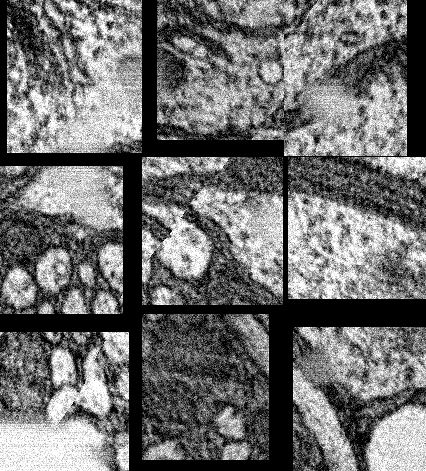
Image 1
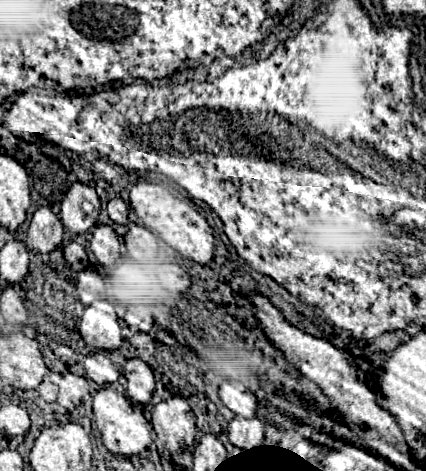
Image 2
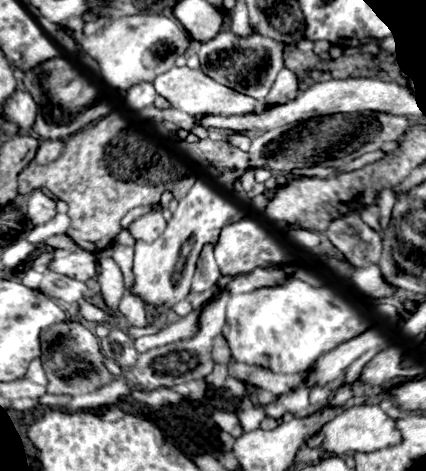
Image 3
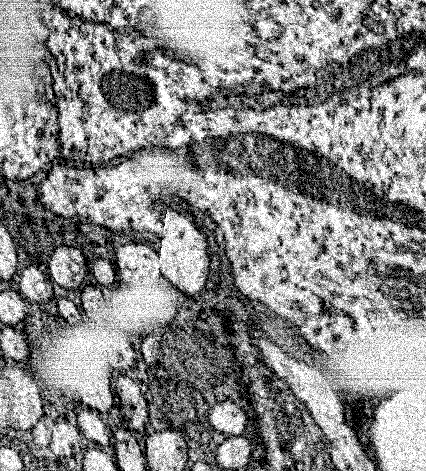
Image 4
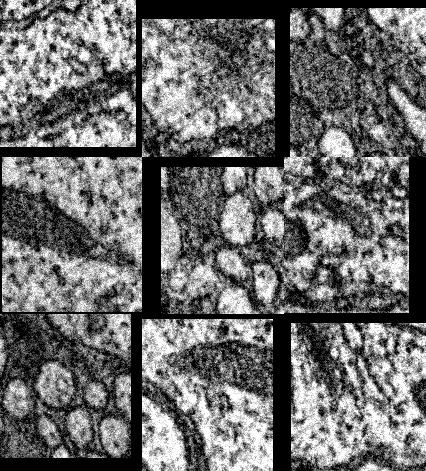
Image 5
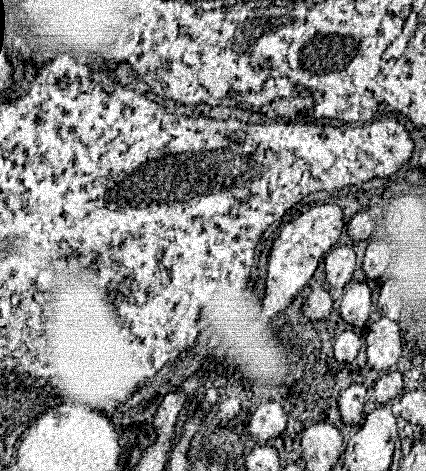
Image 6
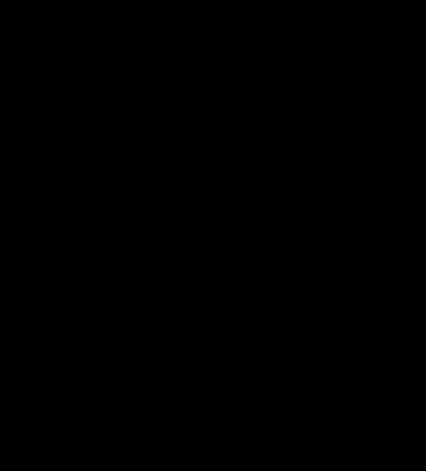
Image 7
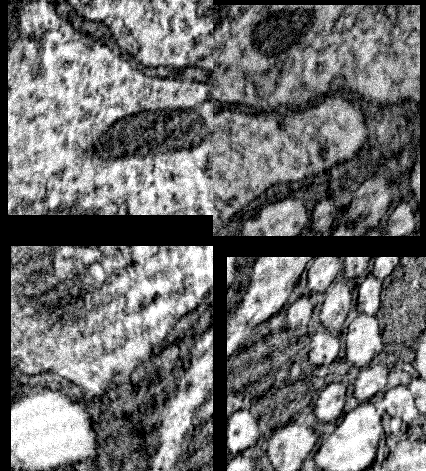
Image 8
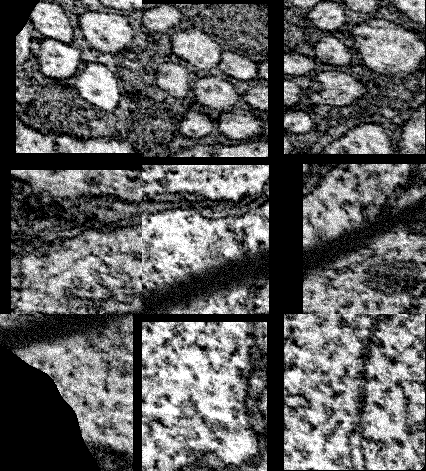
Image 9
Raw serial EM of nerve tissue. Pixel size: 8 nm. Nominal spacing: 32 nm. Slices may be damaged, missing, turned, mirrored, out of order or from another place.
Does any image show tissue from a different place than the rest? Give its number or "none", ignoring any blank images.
3

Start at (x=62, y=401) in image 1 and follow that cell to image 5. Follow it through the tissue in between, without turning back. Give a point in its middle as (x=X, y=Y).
(x=237, y=217)

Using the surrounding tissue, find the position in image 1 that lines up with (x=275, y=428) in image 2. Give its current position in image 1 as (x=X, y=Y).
(x=259, y=448)

